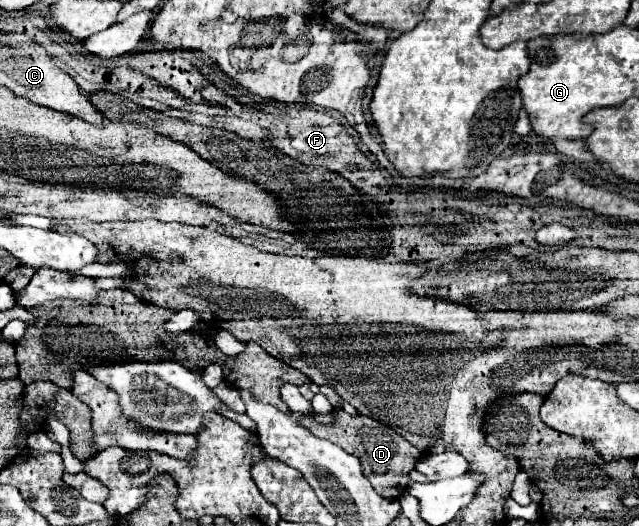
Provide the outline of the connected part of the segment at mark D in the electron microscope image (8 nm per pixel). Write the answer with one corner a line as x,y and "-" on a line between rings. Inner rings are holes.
335,410
325,416
307,414
307,416
301,416
301,426
309,428
309,432
317,434
319,438
325,438
341,446
345,452
357,456
361,460
363,476
371,480
375,492
383,498
399,498
407,490
407,482
409,482
407,474
415,468
417,460
421,458
419,450
411,446
405,438
401,438
395,430
361,414
349,416
345,410

